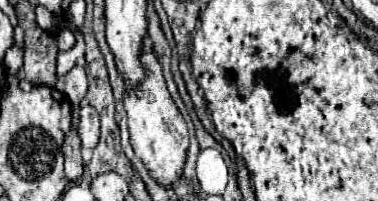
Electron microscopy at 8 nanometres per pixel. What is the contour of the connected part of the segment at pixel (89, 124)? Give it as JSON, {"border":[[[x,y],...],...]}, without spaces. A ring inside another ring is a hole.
{"border":[[[82,104],[82,108],[80,108],[78,136],[82,140],[82,146],[86,146],[86,148],[94,148],[98,144],[100,118],[98,118],[98,112],[90,104]]]}

